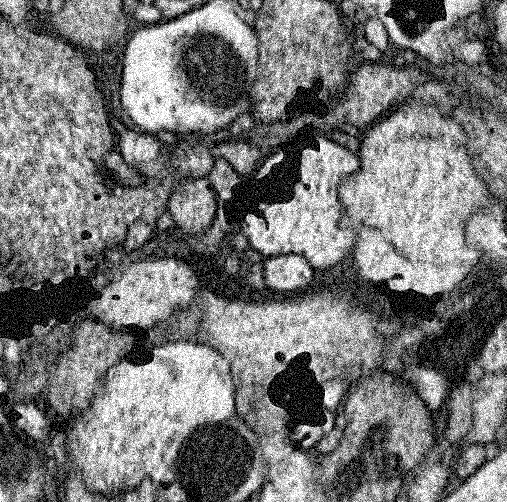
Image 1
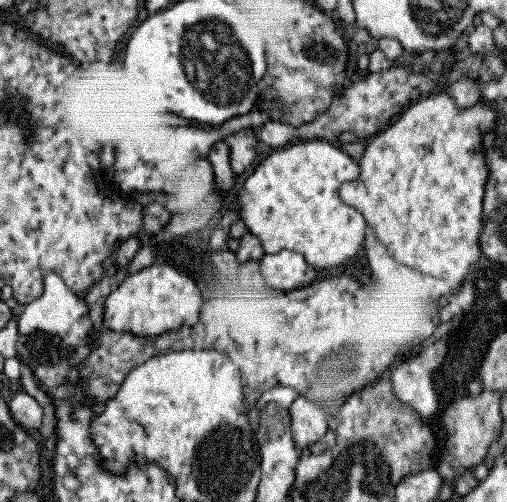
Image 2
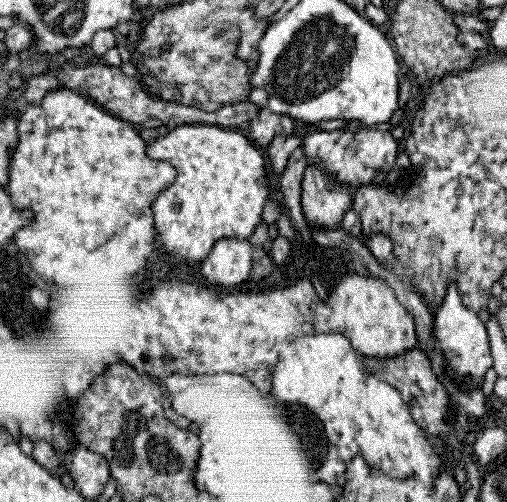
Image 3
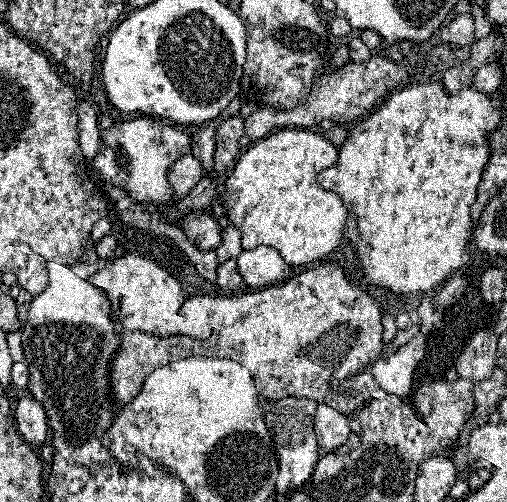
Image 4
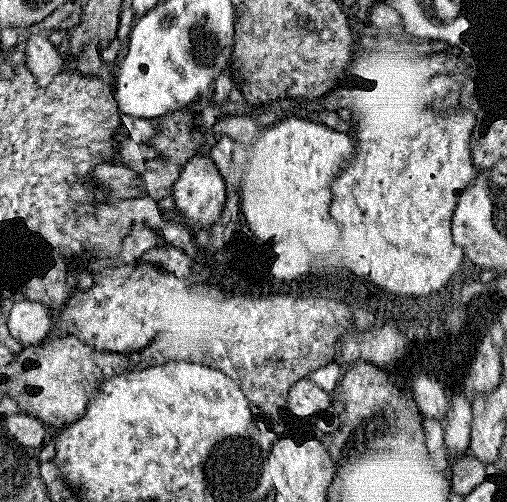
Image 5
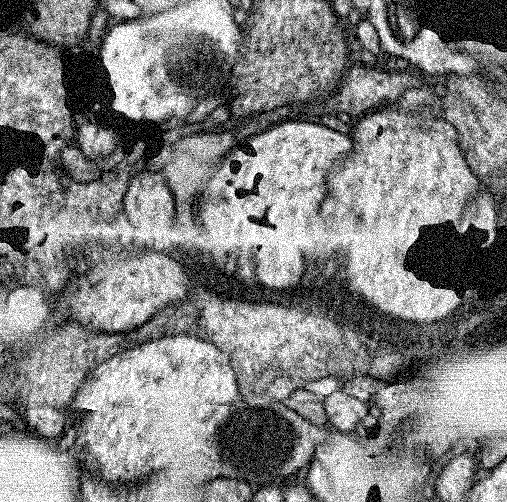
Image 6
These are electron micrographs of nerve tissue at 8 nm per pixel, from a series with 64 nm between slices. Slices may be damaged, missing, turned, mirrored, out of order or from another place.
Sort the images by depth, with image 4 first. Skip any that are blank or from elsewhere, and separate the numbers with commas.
4, 2, 3, 1, 6, 5

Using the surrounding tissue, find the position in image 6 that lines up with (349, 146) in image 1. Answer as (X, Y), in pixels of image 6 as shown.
(340, 130)

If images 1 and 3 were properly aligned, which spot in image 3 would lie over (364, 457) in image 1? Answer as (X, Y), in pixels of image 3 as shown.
(145, 436)

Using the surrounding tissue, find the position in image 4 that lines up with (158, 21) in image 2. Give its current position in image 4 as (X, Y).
(137, 18)

